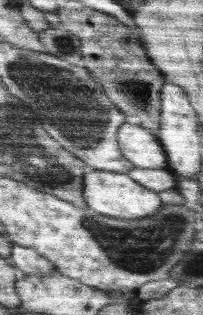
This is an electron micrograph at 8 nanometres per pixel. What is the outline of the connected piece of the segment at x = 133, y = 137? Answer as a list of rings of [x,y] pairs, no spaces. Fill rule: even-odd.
[[[124,123],[117,132],[120,152],[135,167],[167,168],[167,156],[159,140],[148,129]]]

